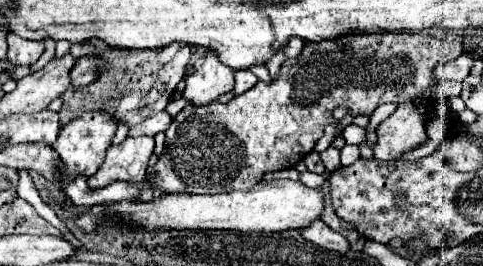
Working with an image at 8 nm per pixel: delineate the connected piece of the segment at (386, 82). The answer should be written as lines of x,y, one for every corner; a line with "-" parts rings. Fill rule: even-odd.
375,33
375,35
343,35
335,41
307,43
303,53
281,65
279,79
271,85
259,81
243,95
235,95
229,103
211,103
205,107
187,105
169,125
165,151
147,177
155,189
163,193
227,193
235,189
251,189
263,173
295,167
307,153
313,151
323,137
323,127
335,123
333,109
345,105
353,115
371,115
373,109
387,101
395,101
397,111
377,127
377,143
373,147
375,159
399,159
405,149
415,149
427,141
425,117
431,101
423,99
423,91
435,85
431,77
435,65
445,63
463,53
463,37
451,33
443,39
431,35
407,33

